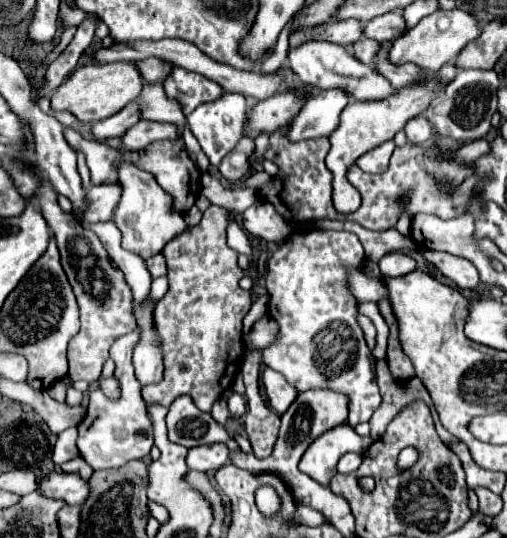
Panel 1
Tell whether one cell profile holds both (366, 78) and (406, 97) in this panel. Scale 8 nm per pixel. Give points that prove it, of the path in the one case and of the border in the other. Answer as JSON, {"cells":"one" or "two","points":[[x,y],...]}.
{"cells":"two","points":[[352,99],[358,101],[385,99],[389,96],[392,96],[392,93],[395,90]]}

